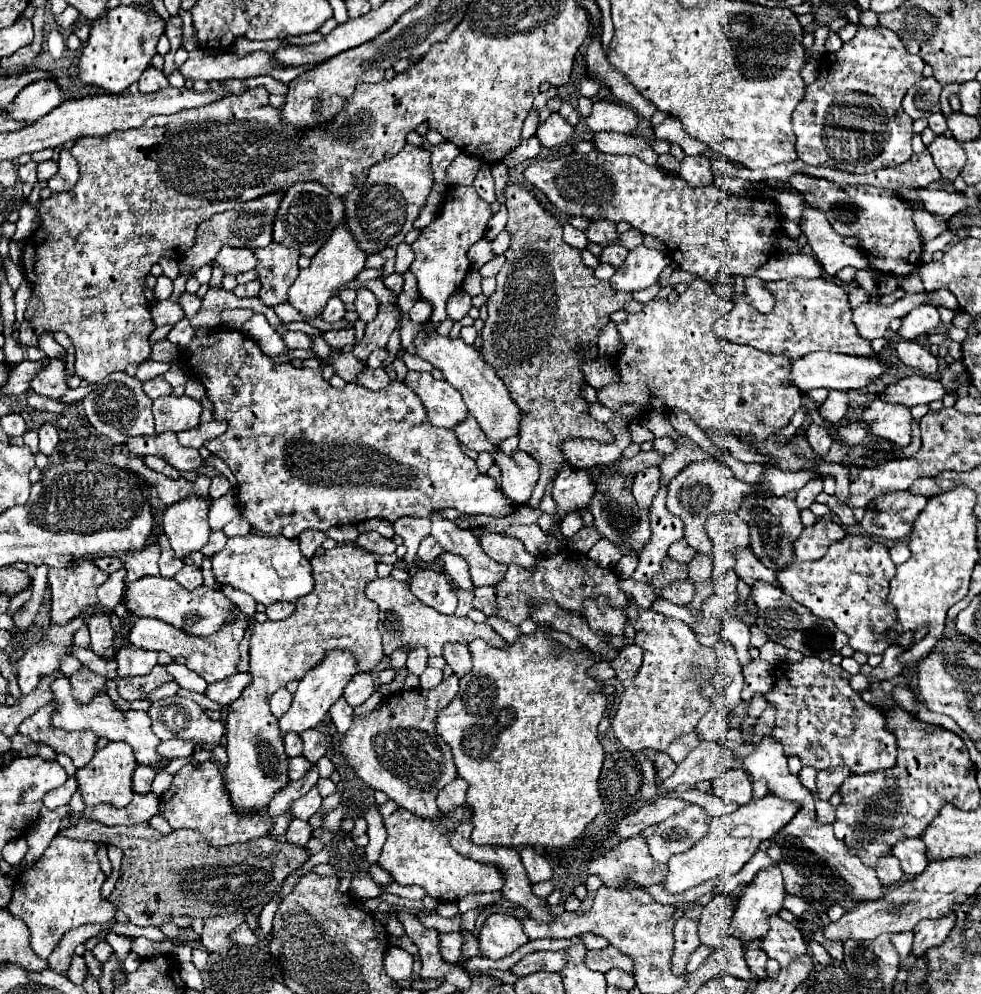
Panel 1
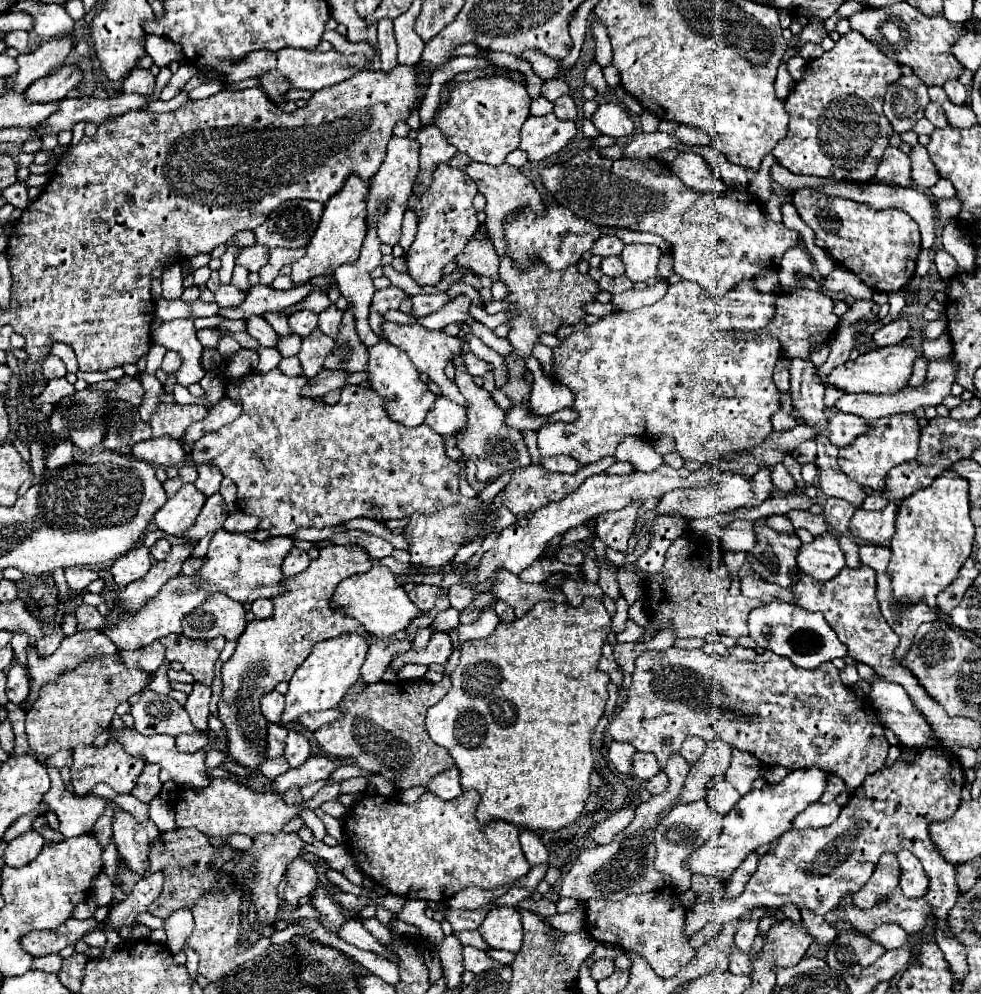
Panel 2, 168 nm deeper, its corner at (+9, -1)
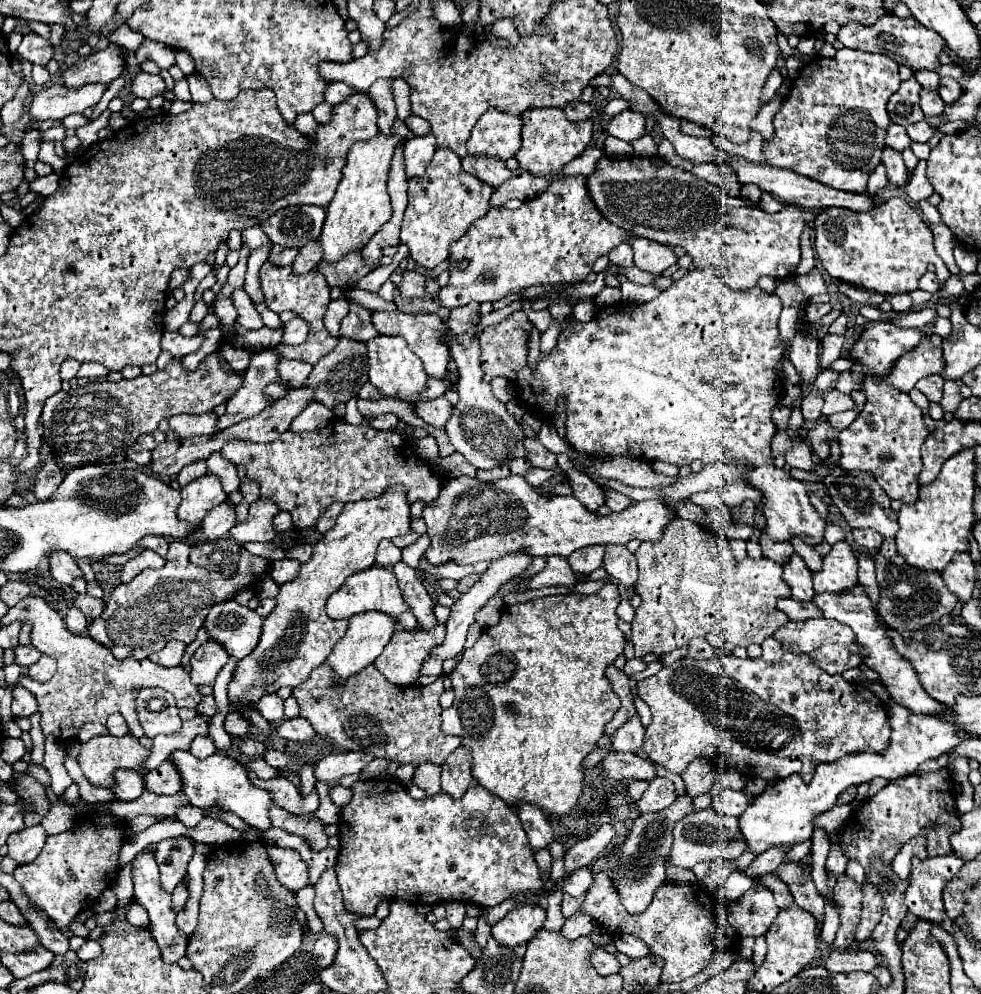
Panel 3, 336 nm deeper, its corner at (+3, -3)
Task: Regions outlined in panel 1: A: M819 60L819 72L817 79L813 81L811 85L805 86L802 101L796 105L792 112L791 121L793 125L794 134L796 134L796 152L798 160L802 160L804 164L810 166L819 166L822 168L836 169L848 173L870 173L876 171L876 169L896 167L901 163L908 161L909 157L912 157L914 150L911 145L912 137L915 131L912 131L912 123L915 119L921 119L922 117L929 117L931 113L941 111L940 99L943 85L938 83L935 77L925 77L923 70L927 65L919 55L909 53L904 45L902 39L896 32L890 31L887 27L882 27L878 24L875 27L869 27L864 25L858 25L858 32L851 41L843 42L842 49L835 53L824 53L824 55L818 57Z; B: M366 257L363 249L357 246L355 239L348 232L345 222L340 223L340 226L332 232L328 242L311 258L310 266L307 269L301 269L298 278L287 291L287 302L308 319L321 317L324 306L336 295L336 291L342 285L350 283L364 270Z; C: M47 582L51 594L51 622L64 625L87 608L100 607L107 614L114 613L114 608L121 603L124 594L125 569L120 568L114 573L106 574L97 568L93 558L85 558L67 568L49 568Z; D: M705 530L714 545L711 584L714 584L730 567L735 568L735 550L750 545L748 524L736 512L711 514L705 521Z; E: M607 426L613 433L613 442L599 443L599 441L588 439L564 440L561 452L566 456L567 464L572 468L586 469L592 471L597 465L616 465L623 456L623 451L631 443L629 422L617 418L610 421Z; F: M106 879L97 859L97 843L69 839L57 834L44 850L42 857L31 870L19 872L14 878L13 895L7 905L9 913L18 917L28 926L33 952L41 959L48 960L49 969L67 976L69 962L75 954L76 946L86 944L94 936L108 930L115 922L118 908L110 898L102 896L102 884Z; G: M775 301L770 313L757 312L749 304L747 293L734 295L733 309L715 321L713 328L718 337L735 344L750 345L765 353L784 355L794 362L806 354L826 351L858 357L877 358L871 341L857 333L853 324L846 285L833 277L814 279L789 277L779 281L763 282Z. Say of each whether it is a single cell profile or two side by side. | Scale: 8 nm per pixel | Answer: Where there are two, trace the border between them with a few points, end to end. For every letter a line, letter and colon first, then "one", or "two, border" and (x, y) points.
A: two, border (923, 78), (914, 84), (903, 95), (901, 100), (901, 107), (912, 120)
B: one
C: two, border (109, 574), (96, 590), (98, 606)
D: one
E: one
F: two, border (113, 922), (88, 923), (69, 929), (55, 945), (48, 959)
G: one

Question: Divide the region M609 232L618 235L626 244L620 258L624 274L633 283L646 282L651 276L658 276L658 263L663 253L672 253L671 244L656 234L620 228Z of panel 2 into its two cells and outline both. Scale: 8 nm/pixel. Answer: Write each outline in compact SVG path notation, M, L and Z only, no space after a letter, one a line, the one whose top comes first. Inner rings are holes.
M610 229L610 233L618 235L623 243L632 244L632 243L642 243L642 244L652 244L658 246L663 253L669 252L672 253L671 244L661 236L656 234L651 234L647 232L637 232L635 230L626 230L626 229Z
M626 244L620 258L624 274L633 283L646 282L651 276L658 276L658 263L663 251L652 244Z

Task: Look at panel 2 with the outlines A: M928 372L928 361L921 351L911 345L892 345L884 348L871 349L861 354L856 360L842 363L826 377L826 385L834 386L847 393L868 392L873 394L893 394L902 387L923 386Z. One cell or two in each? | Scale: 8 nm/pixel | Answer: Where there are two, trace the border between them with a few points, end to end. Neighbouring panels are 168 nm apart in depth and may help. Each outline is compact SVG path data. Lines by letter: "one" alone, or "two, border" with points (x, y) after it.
A: two, border (920, 354), (913, 362), (907, 381), (908, 384)

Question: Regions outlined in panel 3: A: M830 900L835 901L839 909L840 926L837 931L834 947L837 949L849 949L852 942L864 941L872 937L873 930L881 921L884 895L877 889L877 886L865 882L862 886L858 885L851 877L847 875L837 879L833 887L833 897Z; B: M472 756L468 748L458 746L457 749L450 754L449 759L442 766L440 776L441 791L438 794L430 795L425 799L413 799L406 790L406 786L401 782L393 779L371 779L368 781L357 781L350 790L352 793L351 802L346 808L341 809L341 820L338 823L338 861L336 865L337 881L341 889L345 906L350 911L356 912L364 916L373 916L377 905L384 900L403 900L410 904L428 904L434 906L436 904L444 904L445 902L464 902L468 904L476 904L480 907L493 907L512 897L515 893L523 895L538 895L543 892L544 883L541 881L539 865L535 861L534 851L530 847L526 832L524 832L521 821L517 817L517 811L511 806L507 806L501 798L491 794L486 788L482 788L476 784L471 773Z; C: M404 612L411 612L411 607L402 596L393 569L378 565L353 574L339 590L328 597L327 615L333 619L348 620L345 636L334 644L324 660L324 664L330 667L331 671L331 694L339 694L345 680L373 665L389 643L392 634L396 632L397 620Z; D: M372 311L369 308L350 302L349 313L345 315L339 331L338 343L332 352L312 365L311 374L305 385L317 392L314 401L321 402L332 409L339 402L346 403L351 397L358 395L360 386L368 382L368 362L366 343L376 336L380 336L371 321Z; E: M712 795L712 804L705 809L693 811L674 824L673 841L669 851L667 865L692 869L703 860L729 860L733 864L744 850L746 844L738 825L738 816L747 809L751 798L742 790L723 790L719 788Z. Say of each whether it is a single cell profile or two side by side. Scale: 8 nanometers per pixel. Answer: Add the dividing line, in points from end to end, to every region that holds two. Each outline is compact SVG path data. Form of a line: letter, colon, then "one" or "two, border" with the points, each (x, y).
A: two, border (862, 886), (860, 914), (854, 931), (856, 938)
B: two, border (474, 781), (463, 795), (458, 798), (445, 791), (441, 791)
C: two, border (348, 620), (356, 613), (373, 610), (381, 611), (396, 621)
D: two, border (339, 337), (345, 335), (350, 339), (356, 339), (365, 343)
E: two, border (711, 805), (722, 815), (737, 817)

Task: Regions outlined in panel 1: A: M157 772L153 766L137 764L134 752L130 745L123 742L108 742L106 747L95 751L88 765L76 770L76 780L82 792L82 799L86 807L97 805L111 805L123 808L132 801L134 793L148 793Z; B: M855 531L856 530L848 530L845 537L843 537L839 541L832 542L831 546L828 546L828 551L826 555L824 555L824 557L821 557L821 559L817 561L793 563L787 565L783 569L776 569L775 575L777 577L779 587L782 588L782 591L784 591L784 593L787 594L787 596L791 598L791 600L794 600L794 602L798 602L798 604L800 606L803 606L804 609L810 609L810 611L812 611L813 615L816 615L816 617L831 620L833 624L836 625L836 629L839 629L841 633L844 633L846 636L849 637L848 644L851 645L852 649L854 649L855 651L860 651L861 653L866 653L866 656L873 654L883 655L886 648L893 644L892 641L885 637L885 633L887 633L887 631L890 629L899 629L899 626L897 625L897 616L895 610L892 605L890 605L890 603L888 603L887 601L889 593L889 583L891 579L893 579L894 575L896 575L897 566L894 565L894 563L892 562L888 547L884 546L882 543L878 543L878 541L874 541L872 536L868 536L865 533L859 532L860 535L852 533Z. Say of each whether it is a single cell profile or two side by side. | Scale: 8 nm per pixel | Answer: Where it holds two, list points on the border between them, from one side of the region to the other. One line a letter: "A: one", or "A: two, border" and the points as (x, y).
A: two, border (137, 764), (131, 775), (131, 788), (134, 792)
B: one

